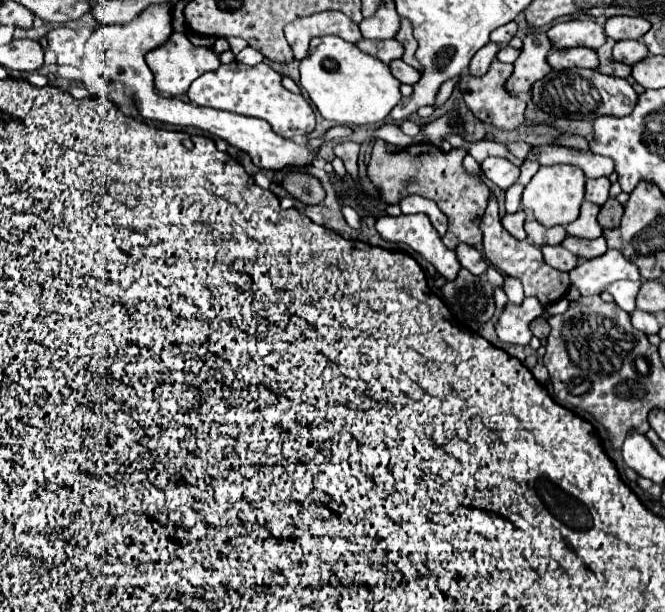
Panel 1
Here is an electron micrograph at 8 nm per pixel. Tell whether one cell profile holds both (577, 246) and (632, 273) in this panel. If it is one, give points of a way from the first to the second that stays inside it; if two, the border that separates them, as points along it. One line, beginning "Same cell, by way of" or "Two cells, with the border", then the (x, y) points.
Two cells, with the border (580, 261), (592, 260), (596, 257), (604, 256), (604, 253), (607, 253), (609, 248)

